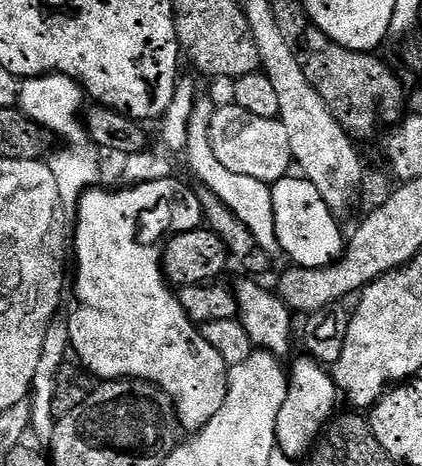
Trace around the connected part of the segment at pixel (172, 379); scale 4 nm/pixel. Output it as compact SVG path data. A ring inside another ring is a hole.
M178 177L127 185L123 189L92 189L79 199L79 220L73 223L73 259L79 262L75 299L79 304L69 315L71 351L96 380L142 379L152 383L174 401L180 428L194 433L221 409L227 396L229 368L221 353L205 341L202 330L192 323L178 294L169 286L163 273L163 249L171 236L197 230L204 222L204 213L196 188L186 187Z

